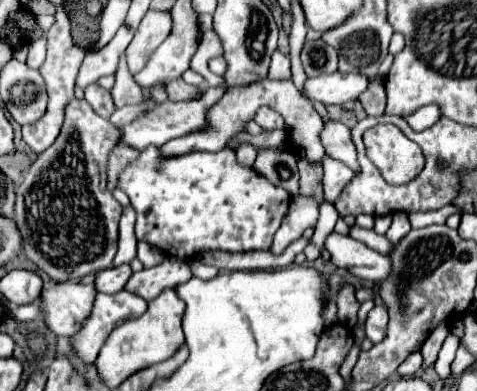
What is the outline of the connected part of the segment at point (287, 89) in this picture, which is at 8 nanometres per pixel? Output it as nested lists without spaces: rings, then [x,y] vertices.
[[[262,79],[262,81],[252,83],[252,85],[228,89],[226,95],[208,111],[210,127],[206,131],[196,131],[192,135],[184,135],[180,139],[168,141],[164,147],[160,147],[160,155],[162,157],[176,157],[176,155],[188,155],[192,151],[216,153],[216,151],[226,147],[226,143],[232,135],[236,135],[238,131],[244,131],[244,123],[254,119],[256,109],[262,107],[262,105],[268,105],[268,107],[276,109],[286,119],[290,135],[296,139],[296,143],[300,143],[306,149],[306,157],[310,161],[320,161],[324,157],[324,145],[320,143],[320,131],[324,129],[324,121],[320,119],[320,115],[298,93],[298,89],[294,87],[292,81],[270,81],[270,79]]]

